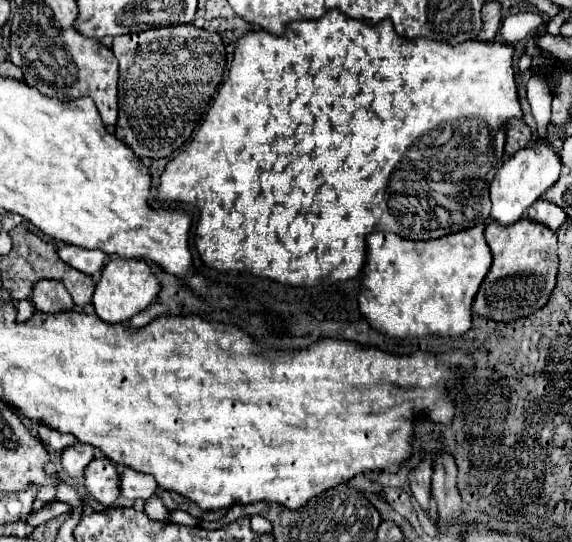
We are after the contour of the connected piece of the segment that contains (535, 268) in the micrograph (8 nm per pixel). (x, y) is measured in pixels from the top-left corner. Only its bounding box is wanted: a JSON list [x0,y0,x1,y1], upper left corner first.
[472,218,556,322]

